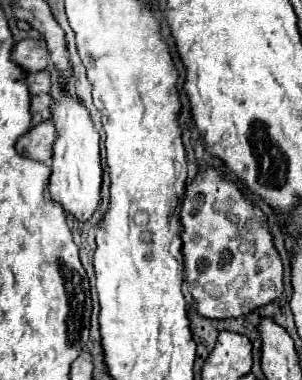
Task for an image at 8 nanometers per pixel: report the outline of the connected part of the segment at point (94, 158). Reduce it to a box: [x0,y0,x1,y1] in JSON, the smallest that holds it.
[49,91,101,221]

